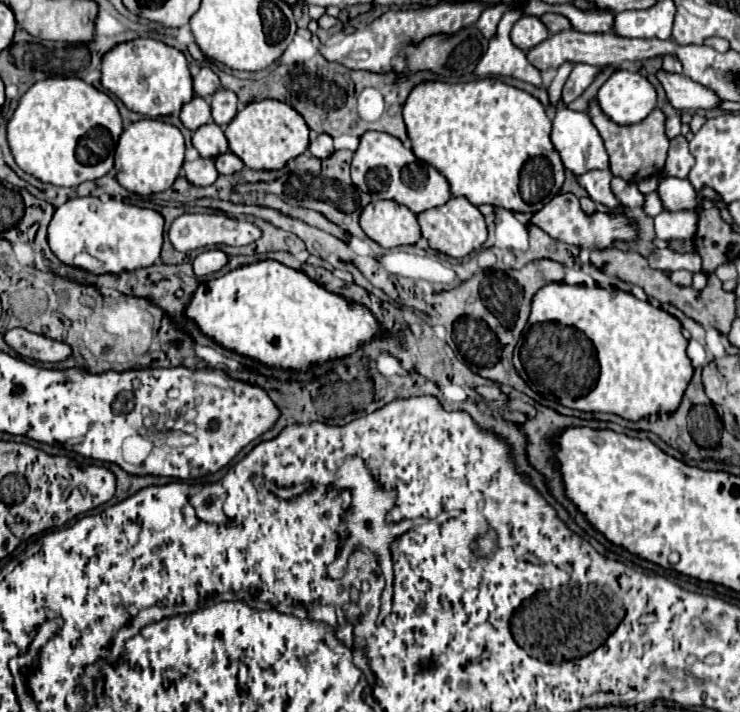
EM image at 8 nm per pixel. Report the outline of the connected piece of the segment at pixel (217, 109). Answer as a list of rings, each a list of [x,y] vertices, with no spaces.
[[[218,88],[218,92],[214,92],[214,96],[210,96],[210,108],[212,108],[214,122],[220,126],[226,126],[238,112],[236,104],[238,104],[238,98],[234,92]]]

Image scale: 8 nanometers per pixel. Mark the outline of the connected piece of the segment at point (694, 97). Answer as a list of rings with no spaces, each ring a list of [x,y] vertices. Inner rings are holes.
[[[658,68],[656,78],[664,86],[670,104],[678,110],[698,110],[698,108],[708,110],[708,108],[716,108],[720,104],[720,98],[712,90],[692,82],[690,78],[682,76],[682,74],[662,72],[662,68]]]

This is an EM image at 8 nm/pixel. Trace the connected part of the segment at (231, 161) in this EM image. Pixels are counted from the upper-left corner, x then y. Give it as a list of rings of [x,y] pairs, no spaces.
[[[224,152],[222,156],[216,156],[214,162],[216,162],[216,168],[220,174],[234,174],[244,168],[242,160],[238,156],[234,156],[232,152]]]

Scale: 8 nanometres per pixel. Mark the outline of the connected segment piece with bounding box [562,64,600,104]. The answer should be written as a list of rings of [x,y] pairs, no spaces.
[[[576,64],[572,68],[572,74],[570,78],[566,80],[564,84],[564,90],[562,90],[562,102],[564,104],[570,104],[572,100],[576,100],[594,80],[594,76],[600,72],[600,68],[596,66],[588,66],[588,64]]]

